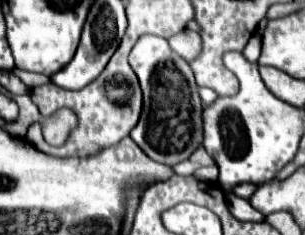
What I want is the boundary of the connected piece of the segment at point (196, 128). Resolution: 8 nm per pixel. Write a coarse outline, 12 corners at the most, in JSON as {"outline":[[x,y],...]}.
{"outline":[[141,36],[129,64],[143,90],[133,142],[173,166],[203,142],[189,64]]}

